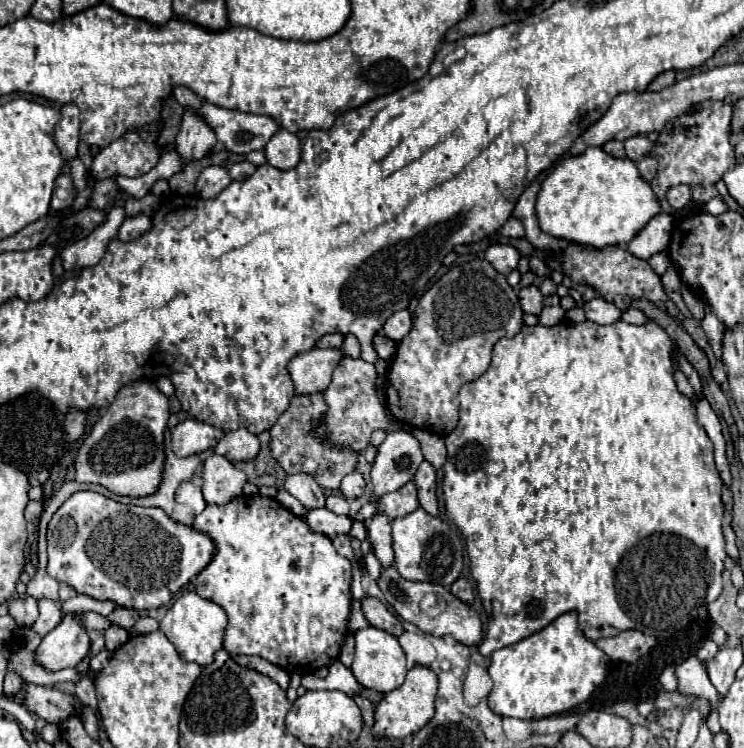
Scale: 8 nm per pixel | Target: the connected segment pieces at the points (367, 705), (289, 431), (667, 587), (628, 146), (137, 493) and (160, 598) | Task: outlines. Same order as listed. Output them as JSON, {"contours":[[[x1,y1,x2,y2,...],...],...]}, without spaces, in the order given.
{"contours":[[[359,697,359,699,355,699,355,703,359,705,361,709,363,721,365,721,365,725,373,725,373,721,375,721,375,717,373,717,373,705,369,699,365,699,365,697]],[[321,393,315,395,295,395,289,409,279,417,279,421,271,427,271,453,273,457,279,461,279,465,285,469,287,475,293,473,309,473,317,485,321,485,323,489,329,491,337,491,341,479,355,471,357,465,357,453,353,453,351,449,343,447,343,449,335,449,329,447,327,443,315,439,311,435,311,423,319,417,323,417,327,405]],[[561,321,561,325,553,327,525,325,515,337,503,337,497,341,489,369,461,387,461,417,457,427,445,437,447,463,443,467,443,499,447,517,465,537,469,569,477,583,483,607,489,613,485,639,479,645,479,651,485,657,505,645,517,643,541,631,555,617,569,611,579,613,579,629,591,641,611,637,609,629,613,633,637,629,645,635,661,637,687,625,697,607,705,607,719,597,723,589,723,561,727,557,721,533,723,483,713,461,713,443,705,429,697,423,695,405,677,391,671,351,673,341,653,321,647,321,645,325,629,325,625,321,615,321,611,325,597,325,593,321]],[[635,135,635,137,629,137,625,141,625,151,627,151,627,157,631,161,637,161,645,153,649,153,651,149,653,149,653,143,645,135]],[[147,379,133,381,129,385,123,385,115,397,115,401,103,411,101,419,95,423,87,439,83,441,77,457,75,457,75,481,77,483,99,483,119,495,129,497,145,497,157,491,161,483,163,473,163,431,169,419,169,401,167,397]],[[79,491,57,509,47,529,47,543,47,573,51,577,71,585,77,593,99,601,113,601,119,607,139,611,167,605,181,587,189,585,197,573,209,565,213,553,217,551,213,539,207,533,195,529,193,525,173,521,163,509,123,505,95,491]]]}

